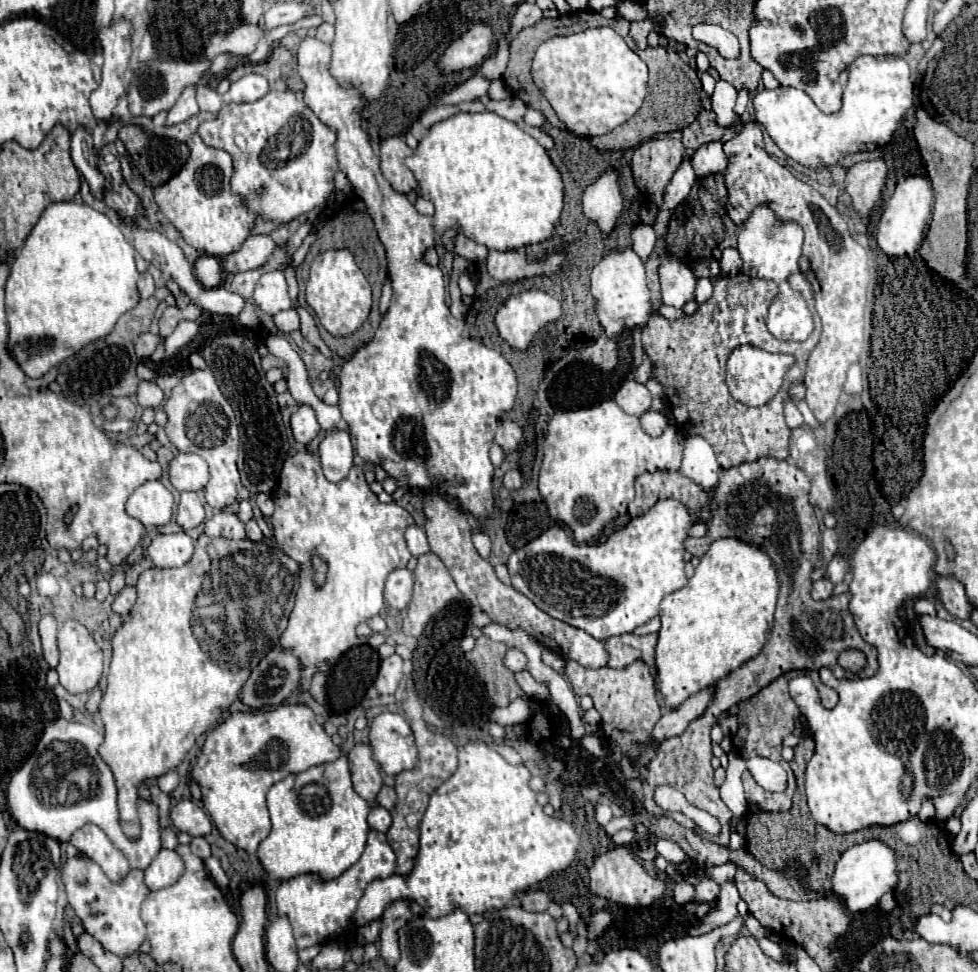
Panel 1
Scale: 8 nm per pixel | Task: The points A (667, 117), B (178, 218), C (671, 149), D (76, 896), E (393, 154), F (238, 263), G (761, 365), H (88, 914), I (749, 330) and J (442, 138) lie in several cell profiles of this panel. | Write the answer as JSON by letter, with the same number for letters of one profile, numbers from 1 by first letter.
{"A":1,"B":2,"C":3,"D":4,"E":5,"F":6,"G":7,"H":4,"I":8,"J":9}

